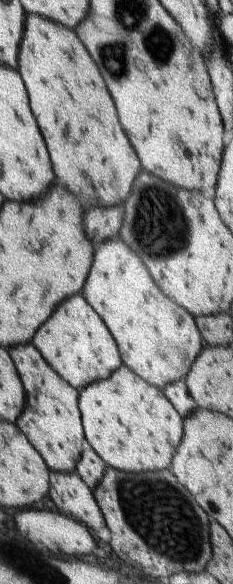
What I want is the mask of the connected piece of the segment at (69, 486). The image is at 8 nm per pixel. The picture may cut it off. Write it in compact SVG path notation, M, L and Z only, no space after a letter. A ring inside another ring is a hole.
M50 472L49 497L58 511L84 524L90 531L98 531L105 526L105 517L94 499L93 490L74 473Z

